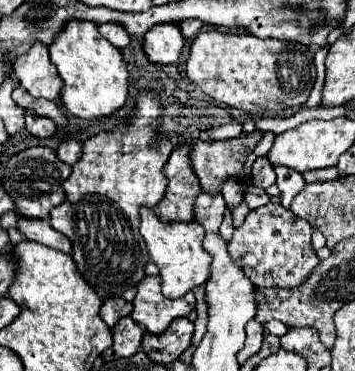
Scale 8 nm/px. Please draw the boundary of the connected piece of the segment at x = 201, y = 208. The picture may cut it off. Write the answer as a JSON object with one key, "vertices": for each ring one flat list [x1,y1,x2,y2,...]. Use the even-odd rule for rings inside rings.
{"vertices":[[200,192,200,196,196,198,196,204,194,204,194,220,198,224,202,224,206,232,218,234,220,224,224,220,224,210,226,210,226,202,220,194,210,196,206,192]]}

